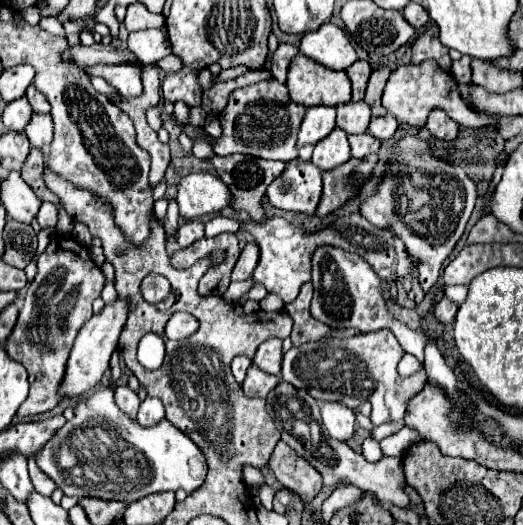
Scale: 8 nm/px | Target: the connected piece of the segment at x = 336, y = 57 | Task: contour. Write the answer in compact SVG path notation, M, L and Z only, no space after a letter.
M332 22L322 24L316 32L304 34L300 52L332 70L346 70L358 60L350 38Z

